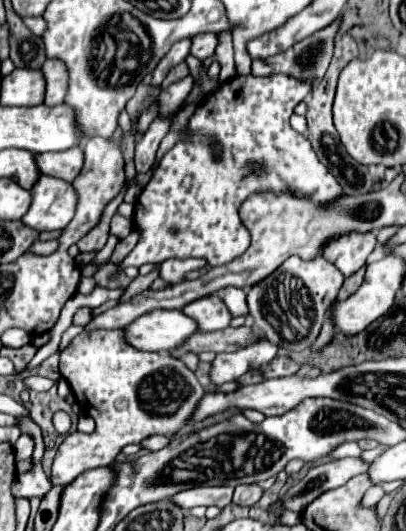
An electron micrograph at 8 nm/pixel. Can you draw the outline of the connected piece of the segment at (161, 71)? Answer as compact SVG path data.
M192 37L182 39L182 41L178 41L178 43L172 45L172 49L166 53L166 57L164 57L164 59L158 63L158 67L154 69L154 75L152 75L152 85L154 85L154 87L158 87L158 85L164 81L164 77L168 75L168 71L170 71L174 65L182 63L182 61L190 55L190 47L192 47Z

